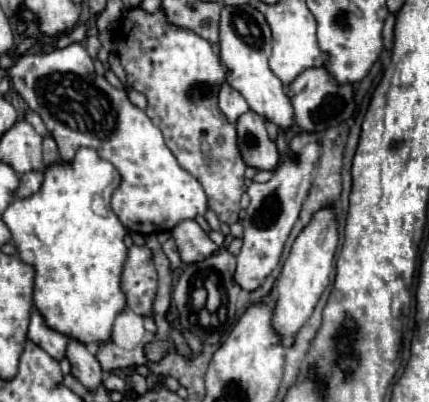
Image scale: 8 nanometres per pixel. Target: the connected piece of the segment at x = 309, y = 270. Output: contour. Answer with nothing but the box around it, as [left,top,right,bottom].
[273,209,339,349]

